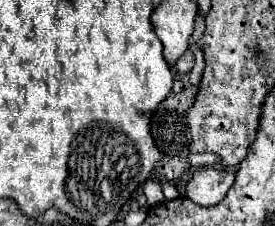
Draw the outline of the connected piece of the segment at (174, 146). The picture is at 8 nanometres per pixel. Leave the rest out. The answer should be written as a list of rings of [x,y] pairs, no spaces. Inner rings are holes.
[[[187,86],[183,88],[179,94],[171,94],[167,96],[159,106],[157,110],[153,112],[151,116],[151,134],[153,134],[153,140],[155,140],[155,146],[159,148],[159,152],[163,154],[163,160],[161,164],[155,166],[155,172],[165,176],[167,180],[177,180],[181,178],[189,168],[189,160],[187,160],[187,154],[189,154],[189,142],[191,142],[191,136],[189,136],[189,126],[187,126],[187,112],[189,108],[193,106],[193,100],[197,96],[197,86]]]

